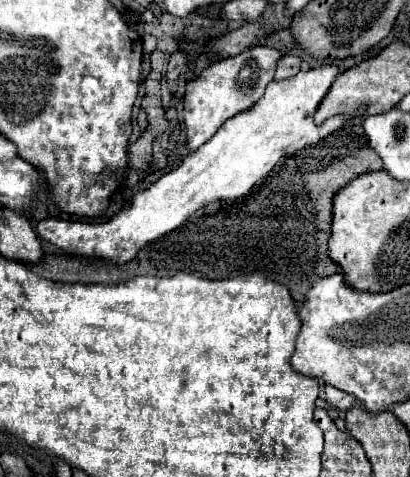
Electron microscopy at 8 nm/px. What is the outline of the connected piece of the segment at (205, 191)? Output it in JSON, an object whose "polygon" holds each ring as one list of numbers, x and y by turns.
{"polygon":[[320,66,308,72,298,72,284,82,270,82,258,104,226,120,226,124,222,124,222,128,206,144,186,156,178,168,152,182,146,190,136,192,128,200,128,206,120,208,110,220,86,224,48,218,38,222,37,234,42,240,56,244,70,254,102,258,110,264,126,264,134,260,148,242,180,228,196,210,214,200,234,200,244,196,282,158,338,130,346,122,342,116,334,116,322,126,316,126,312,120,320,100,326,96,336,76,336,66]]}

